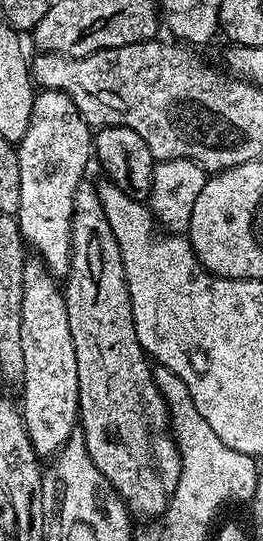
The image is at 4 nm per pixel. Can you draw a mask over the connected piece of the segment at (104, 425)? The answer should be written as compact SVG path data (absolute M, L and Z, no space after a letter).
M80 182L74 192L72 259L62 286L70 320L70 337L74 340L74 356L78 360L78 426L98 472L102 472L102 476L111 484L124 505L133 515L141 514L144 518L155 519L163 515L168 501L174 496L174 490L178 488L180 449L177 448L170 429L168 405L162 392L158 392L153 367L134 328L130 292L118 240L114 240L114 232L102 212L102 202L96 186L90 182Z

